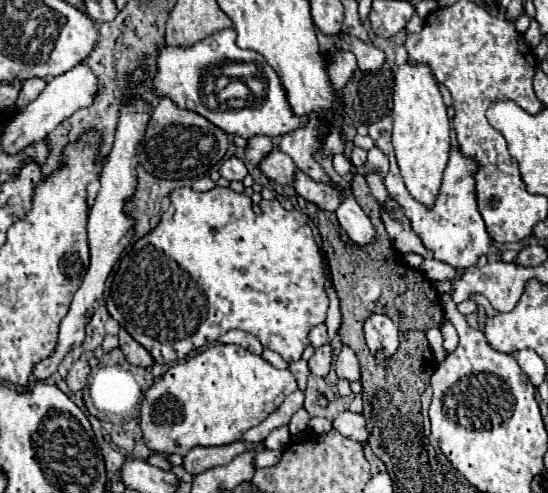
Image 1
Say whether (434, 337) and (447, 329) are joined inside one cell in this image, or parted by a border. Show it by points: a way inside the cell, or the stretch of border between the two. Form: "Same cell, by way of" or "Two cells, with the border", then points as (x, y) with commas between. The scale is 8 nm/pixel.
Two cells, with the border (439, 327), (443, 336), (442, 346), (443, 349), (447, 352), (447, 355)

